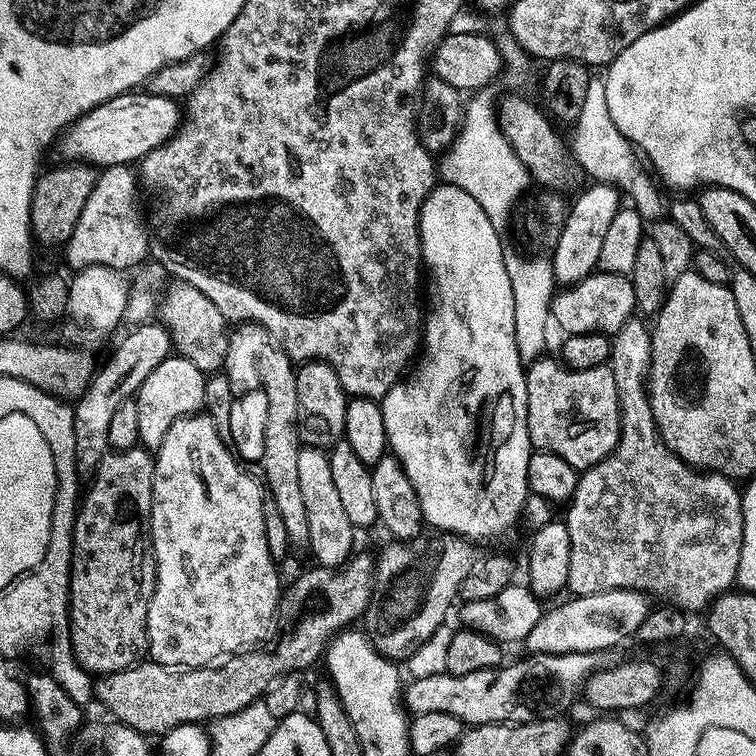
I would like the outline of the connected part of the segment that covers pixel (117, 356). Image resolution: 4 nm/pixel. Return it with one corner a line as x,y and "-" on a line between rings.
159,322
135,325
120,340
120,345
108,356
108,361
95,369
92,380
80,396
75,397
74,414
74,454
76,470
81,477
88,478
95,473
102,458
110,451
110,421
114,410
122,406
126,399
135,397
137,390
150,378
150,370
158,366
173,351
172,339
167,328

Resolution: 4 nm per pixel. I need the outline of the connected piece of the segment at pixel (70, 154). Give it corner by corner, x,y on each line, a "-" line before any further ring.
147,90
124,92
113,100
94,106
94,110
79,116
69,128
65,128
58,137
58,149
68,162
93,166
131,165
168,141
179,128
181,119
181,105
168,96

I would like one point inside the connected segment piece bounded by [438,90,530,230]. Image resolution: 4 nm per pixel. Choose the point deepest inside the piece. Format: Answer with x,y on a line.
481,161

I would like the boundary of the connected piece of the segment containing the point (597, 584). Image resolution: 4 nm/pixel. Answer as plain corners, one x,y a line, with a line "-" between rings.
639,319
627,320
611,337
610,367
618,386
620,437
607,458
577,479
576,493
567,505
566,523
570,530
567,591
572,596
589,596
602,590
630,588
653,597
664,596
660,598
693,614
699,608
700,611
707,609
721,593
736,584
744,537
742,492
729,477
694,468
680,456
675,456
660,436
647,389
652,333
649,325

